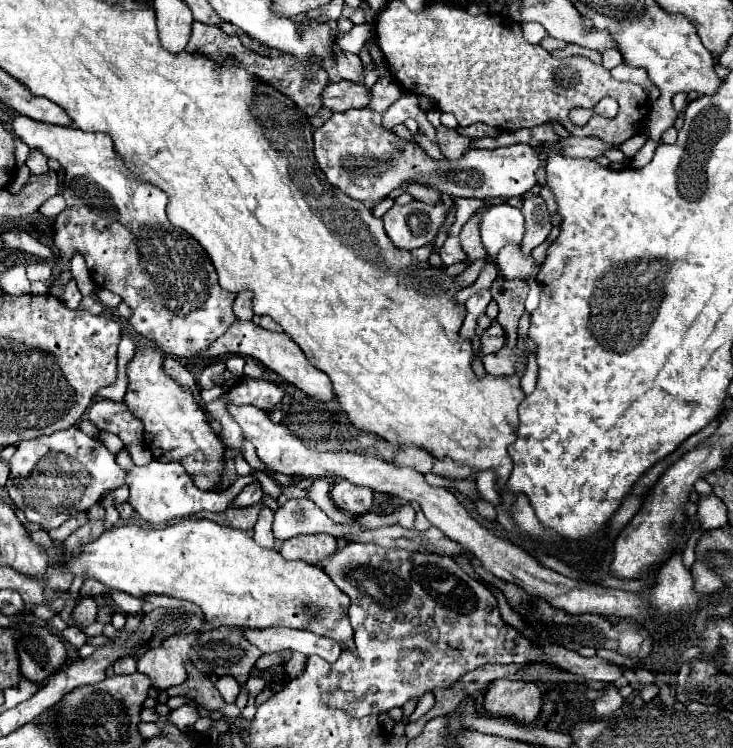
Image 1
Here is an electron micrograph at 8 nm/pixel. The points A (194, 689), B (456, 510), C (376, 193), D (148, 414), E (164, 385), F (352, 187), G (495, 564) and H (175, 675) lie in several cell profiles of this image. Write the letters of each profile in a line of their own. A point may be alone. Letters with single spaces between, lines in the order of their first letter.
A
B G
C F
D E
H

